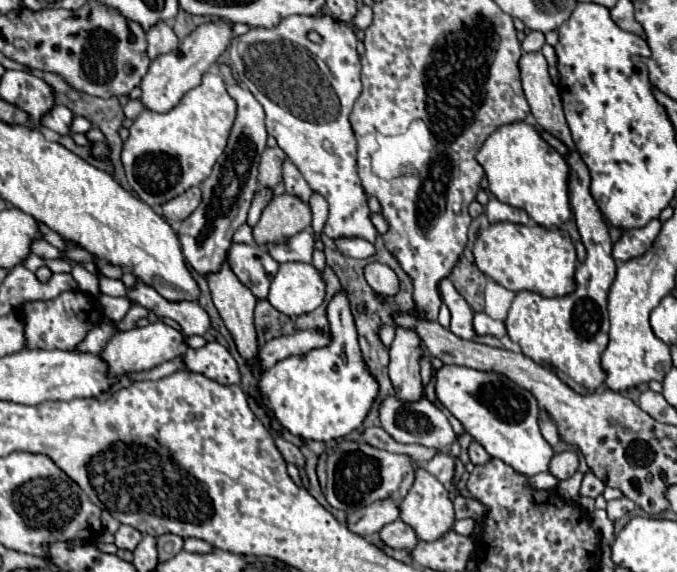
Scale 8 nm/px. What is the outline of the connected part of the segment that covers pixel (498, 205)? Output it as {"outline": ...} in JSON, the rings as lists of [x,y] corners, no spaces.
{"outline":[[[492,198],[486,206],[486,216],[490,222],[516,222],[516,224],[526,224],[532,226],[534,220],[520,208],[514,208],[510,204],[504,204],[496,198]]]}

